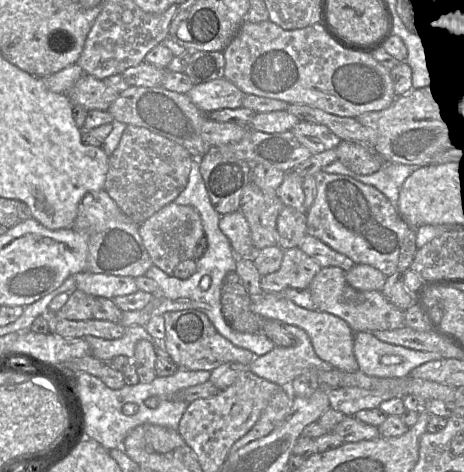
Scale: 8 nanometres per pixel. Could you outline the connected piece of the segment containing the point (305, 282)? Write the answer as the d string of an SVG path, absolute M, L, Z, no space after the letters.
M300 248L284 251L280 268L271 274L262 276L263 293L279 293L285 289L307 289L313 278L322 268Z

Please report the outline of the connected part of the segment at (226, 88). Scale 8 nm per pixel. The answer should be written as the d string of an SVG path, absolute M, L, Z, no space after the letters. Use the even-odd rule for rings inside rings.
M223 77L194 85L187 95L199 109L205 113L210 113L225 108L242 107L246 94Z

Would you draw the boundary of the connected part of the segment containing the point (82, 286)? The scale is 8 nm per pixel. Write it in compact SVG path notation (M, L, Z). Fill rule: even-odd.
M82 271L75 274L76 288L95 297L113 299L138 291L135 278Z

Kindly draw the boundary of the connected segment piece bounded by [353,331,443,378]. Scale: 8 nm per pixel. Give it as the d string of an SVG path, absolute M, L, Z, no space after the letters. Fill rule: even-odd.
M365 331L355 332L353 352L359 371L379 378L404 378L427 362L443 359L438 353L383 342Z

